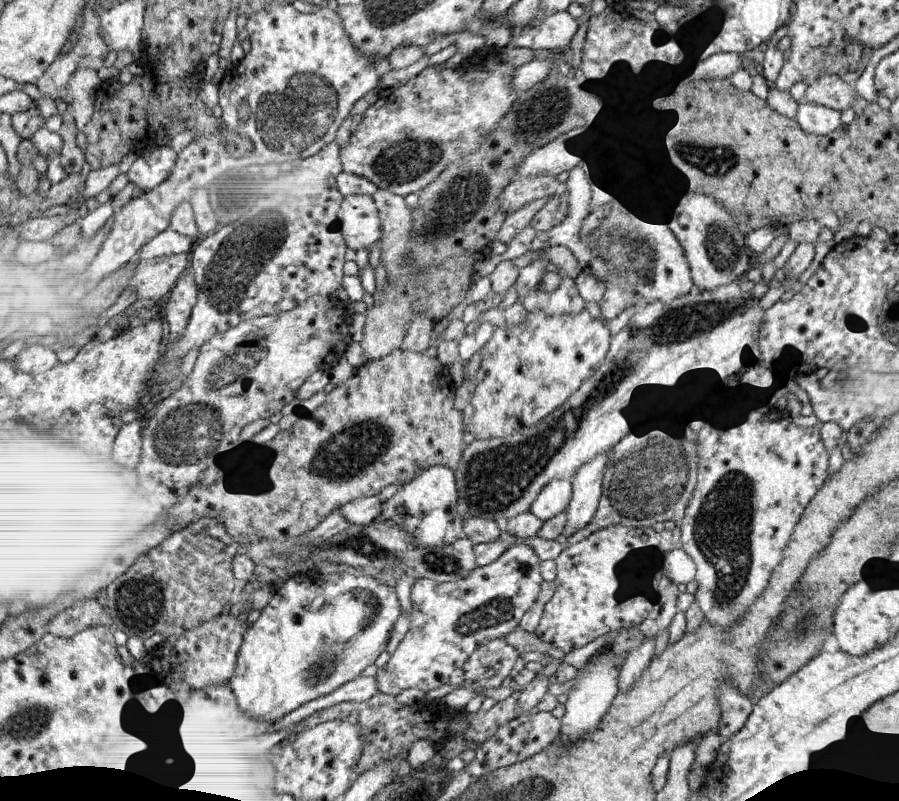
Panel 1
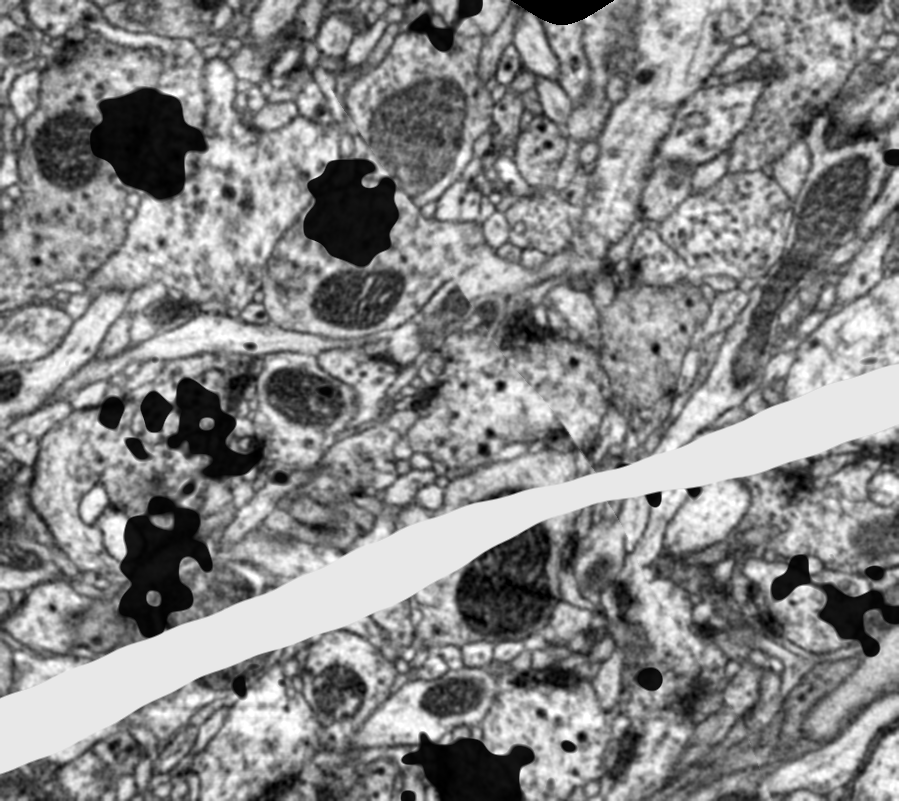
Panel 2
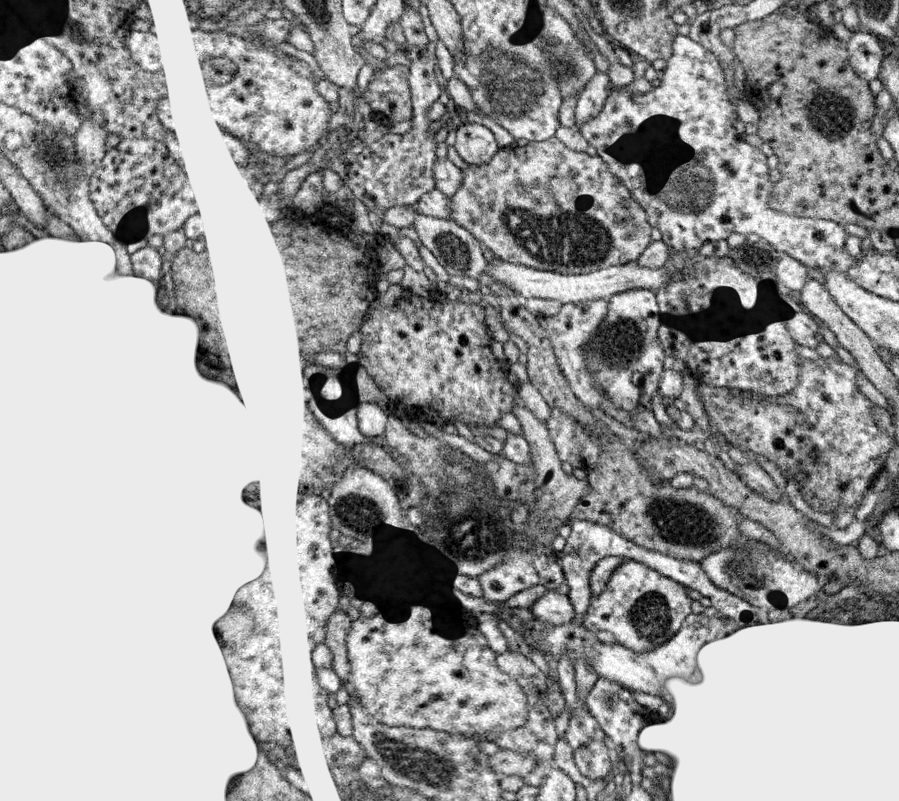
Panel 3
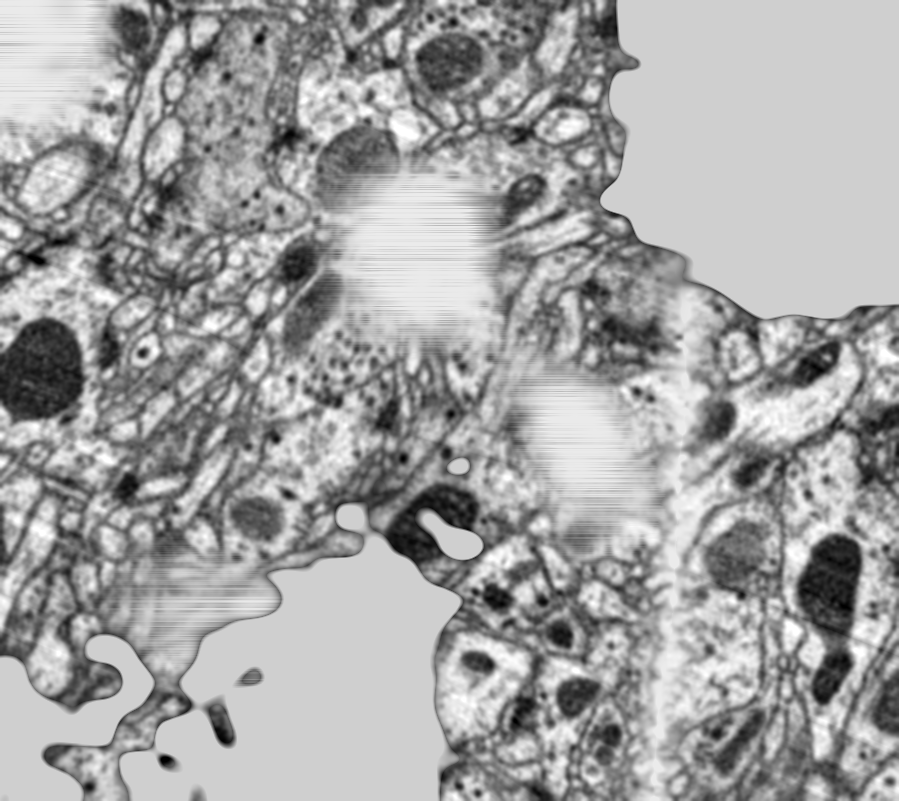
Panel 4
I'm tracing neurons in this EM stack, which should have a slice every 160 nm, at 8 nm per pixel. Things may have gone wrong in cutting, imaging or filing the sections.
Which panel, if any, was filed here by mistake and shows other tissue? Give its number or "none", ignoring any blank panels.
none

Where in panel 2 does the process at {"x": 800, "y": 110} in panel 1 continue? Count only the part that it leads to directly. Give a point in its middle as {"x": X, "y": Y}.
{"x": 726, "y": 305}

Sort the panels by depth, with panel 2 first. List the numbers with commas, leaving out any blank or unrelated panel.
2, 3, 4, 1

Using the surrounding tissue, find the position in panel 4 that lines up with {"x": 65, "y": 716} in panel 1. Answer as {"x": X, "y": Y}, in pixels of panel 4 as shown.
{"x": 120, "y": 798}

